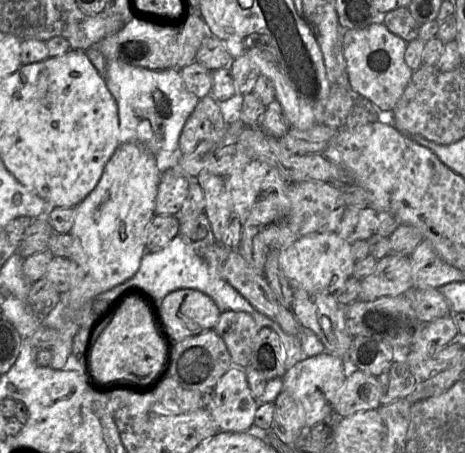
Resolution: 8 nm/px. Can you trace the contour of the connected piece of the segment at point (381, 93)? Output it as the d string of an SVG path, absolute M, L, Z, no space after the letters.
M383 23L362 29L344 30L343 55L350 84L383 114L393 111L413 75L413 70L404 60L407 44L407 41L392 33Z

